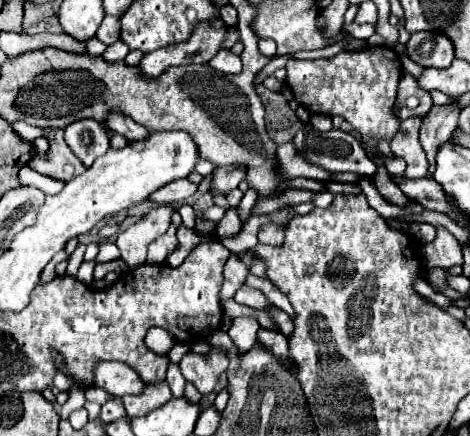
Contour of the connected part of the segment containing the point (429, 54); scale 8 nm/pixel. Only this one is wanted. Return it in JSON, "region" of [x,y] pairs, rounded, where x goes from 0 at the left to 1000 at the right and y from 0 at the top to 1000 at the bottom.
{"region":[[[894,71],[872,85],[864,122],[881,144],[898,154],[945,158],[966,135],[966,103],[940,76]]]}

